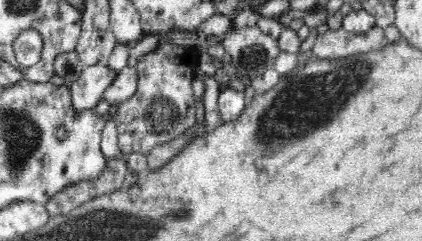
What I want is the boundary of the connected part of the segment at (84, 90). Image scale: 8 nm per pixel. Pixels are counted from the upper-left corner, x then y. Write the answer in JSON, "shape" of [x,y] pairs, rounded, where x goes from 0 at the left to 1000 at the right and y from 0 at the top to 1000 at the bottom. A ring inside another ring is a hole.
{"shape":[[[249,261],[199,274],[187,328],[178,328],[164,357],[168,444],[182,465],[223,456],[249,365],[268,336],[261,295]]]}

